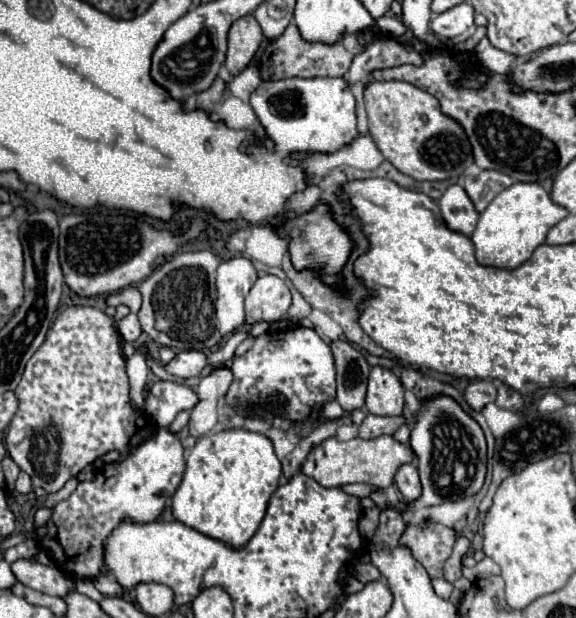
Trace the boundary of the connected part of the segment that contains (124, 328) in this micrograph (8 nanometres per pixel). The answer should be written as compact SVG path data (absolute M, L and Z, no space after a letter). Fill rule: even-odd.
M128 314L126 318L120 320L120 334L122 334L122 340L130 342L130 344L134 344L140 338L142 328L140 328L136 314Z

